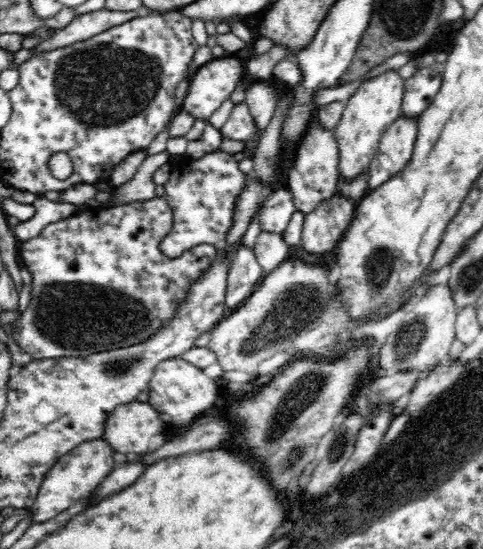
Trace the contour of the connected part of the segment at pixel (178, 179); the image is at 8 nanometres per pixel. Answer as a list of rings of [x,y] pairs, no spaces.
[[[215,151],[199,160],[182,161],[173,165],[169,180],[164,184],[165,198],[174,213],[171,233],[161,241],[160,250],[173,259],[195,245],[211,244],[222,249],[233,219],[238,195],[248,182],[248,175],[239,170],[233,154]]]

